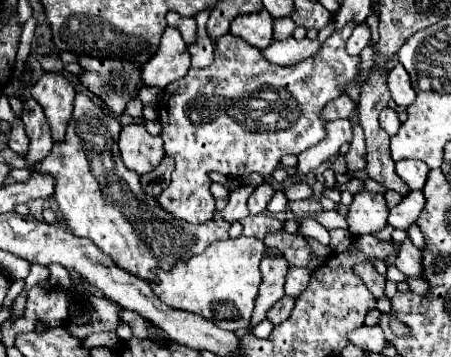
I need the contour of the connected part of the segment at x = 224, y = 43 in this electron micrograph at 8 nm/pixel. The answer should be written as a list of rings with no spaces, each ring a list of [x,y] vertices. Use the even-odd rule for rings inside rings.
[[[346,23],[342,29],[336,29],[328,39],[326,43],[322,45],[322,55],[318,55],[318,59],[308,59],[308,61],[302,61],[302,63],[296,63],[296,65],[290,65],[290,67],[280,67],[280,65],[274,65],[270,63],[260,49],[256,47],[246,47],[244,43],[238,43],[238,39],[234,39],[234,35],[226,33],[222,39],[216,41],[216,47],[214,47],[214,63],[210,67],[204,67],[204,69],[190,69],[182,79],[170,83],[166,89],[164,89],[164,95],[162,95],[162,101],[160,101],[160,123],[162,123],[162,131],[160,131],[160,137],[164,141],[164,147],[166,147],[166,155],[174,157],[176,161],[176,169],[174,169],[174,175],[172,175],[172,181],[170,185],[158,195],[158,203],[170,211],[172,215],[178,215],[180,219],[186,219],[190,223],[204,223],[206,219],[210,219],[210,215],[214,215],[214,197],[210,195],[208,191],[208,185],[210,185],[210,179],[208,179],[208,171],[218,171],[218,173],[224,173],[224,175],[242,175],[242,173],[260,173],[262,177],[270,175],[278,165],[280,165],[280,157],[282,155],[298,155],[302,153],[306,147],[312,147],[314,143],[318,143],[318,139],[322,139],[324,135],[324,123],[320,119],[320,111],[322,107],[330,101],[330,99],[336,99],[342,95],[342,87],[350,81],[350,79],[356,79],[358,75],[358,63],[360,59],[358,57],[350,57],[346,55],[344,47],[346,47],[346,39],[350,37],[352,29],[356,27],[356,23]]]

